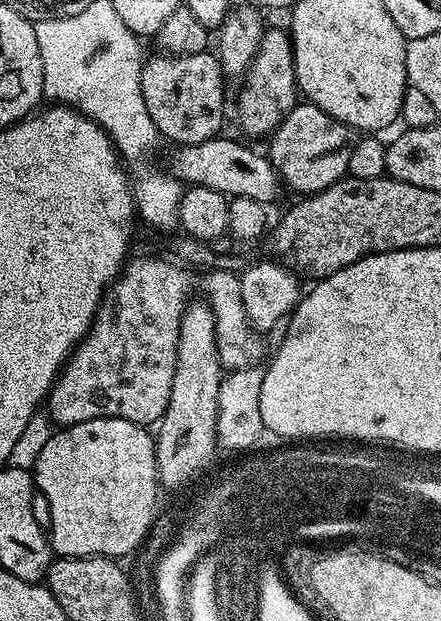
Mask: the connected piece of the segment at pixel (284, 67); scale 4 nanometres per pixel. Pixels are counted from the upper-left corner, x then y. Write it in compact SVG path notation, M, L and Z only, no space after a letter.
M266 27L259 42L259 50L243 77L243 83L241 97L237 100L241 124L251 135L264 137L272 133L280 124L281 117L286 116L299 100L297 74L293 65L293 41L284 27Z

